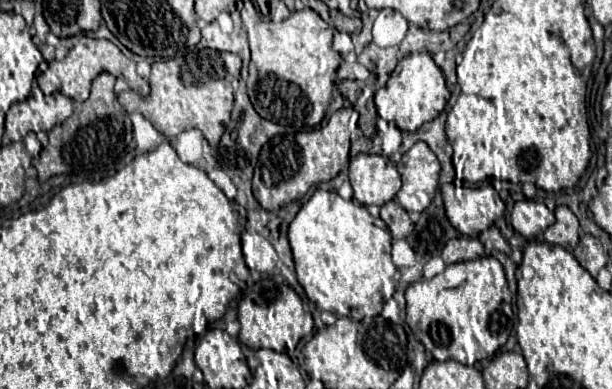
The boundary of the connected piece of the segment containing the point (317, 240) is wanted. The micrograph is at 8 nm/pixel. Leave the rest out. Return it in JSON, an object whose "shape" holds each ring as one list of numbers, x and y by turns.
{"shape":[[321,188,315,190,289,224,297,280,307,298,321,310,353,320,377,316,383,304,397,291,403,268,393,264,391,239,386,224,380,217,371,216,365,206]]}

